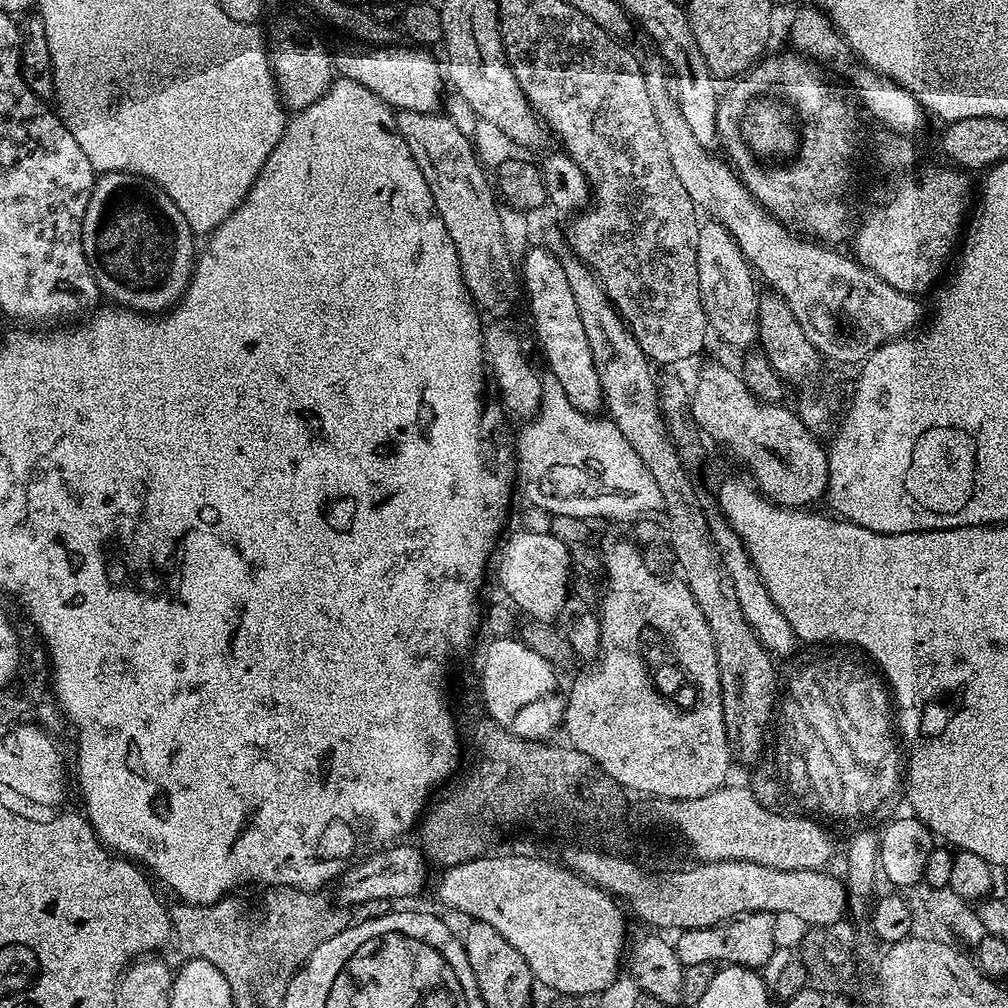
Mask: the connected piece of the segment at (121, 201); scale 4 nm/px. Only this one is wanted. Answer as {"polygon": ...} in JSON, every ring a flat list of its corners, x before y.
{"polygon":[[102,172,97,175,96,185,90,194,90,202,86,206,86,218,82,222,82,250,86,254,86,262,94,274,96,284,100,287,101,297,105,301,121,308,128,308,131,312,145,314,163,314,175,308,183,298,184,291,188,289,188,284,192,281,192,270,198,259,198,248,196,252,196,244,192,239,194,239,192,227,188,225,186,218,182,218,182,210,178,210,178,206,170,198,170,194,166,194,166,190,159,188,153,180,147,180,138,174,129,172]]}

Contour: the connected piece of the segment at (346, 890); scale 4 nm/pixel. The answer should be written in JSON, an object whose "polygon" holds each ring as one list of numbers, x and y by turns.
{"polygon":[[397,843,373,851,364,861,353,863,339,877,340,896,345,905,368,904,371,900,404,900,407,896,416,896,428,880,429,861,419,847]]}

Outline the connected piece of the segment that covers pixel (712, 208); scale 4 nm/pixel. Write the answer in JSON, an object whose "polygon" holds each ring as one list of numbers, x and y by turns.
{"polygon":[[653,58,646,64,643,74,646,78,646,90,650,94,650,106,654,106,654,118,658,118,662,138,666,138,666,151,670,153,670,162,674,162,674,174,678,182,682,182,686,194,690,194,701,213,709,212,712,215,709,217,715,223,722,224,728,229,728,233,734,238,749,264,758,273,759,279,763,283,765,280,769,289,780,293,786,306,790,306,794,318,798,318,798,326,802,326,806,338,820,351,825,361,837,360,840,364,859,365,875,348,881,348,888,341,909,335,921,323,919,320,924,308,920,301,892,286,893,283,889,279,878,277,873,269,864,267,851,255,843,256,842,253,828,248,832,246,794,235,752,197,750,190,736,175,731,163,723,159,720,161,719,155,702,148,695,140,694,133,690,131,690,122,682,118,682,110,678,110,678,102,670,87,669,77,659,59]]}

